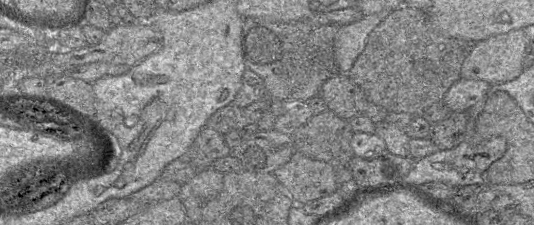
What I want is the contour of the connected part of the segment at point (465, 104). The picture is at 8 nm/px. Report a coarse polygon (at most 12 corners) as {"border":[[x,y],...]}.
{"border":[[460,78],[442,102],[452,112],[467,111],[487,93],[483,80]]}

